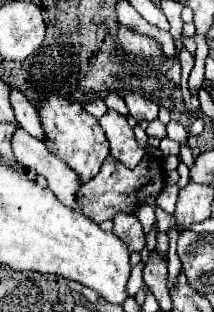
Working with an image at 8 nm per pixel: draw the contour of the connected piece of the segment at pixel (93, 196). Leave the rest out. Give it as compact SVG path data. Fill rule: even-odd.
M108 157L100 169L100 173L84 183L82 187L82 213L90 217L96 223L102 223L106 219L114 219L116 213L134 213L136 207L144 203L146 197L158 195L164 187L164 169L158 159L144 157L138 167L128 169L122 163L118 163L114 157Z

